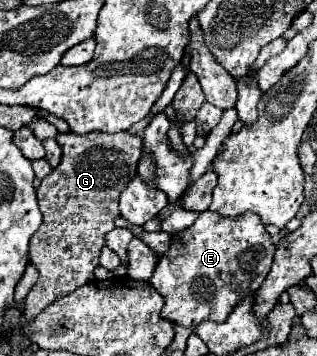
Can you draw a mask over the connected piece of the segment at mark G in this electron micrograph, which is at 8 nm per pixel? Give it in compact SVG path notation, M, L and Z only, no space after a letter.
M66 132L58 134L56 142L62 146L62 162L36 188L44 220L30 240L30 262L40 272L40 278L26 296L26 320L34 320L60 296L94 280L94 268L98 266L104 236L114 230L114 218L120 216L120 192L128 186L132 176L136 176L136 166L142 156L142 138L130 136L128 132L92 132L84 136Z

